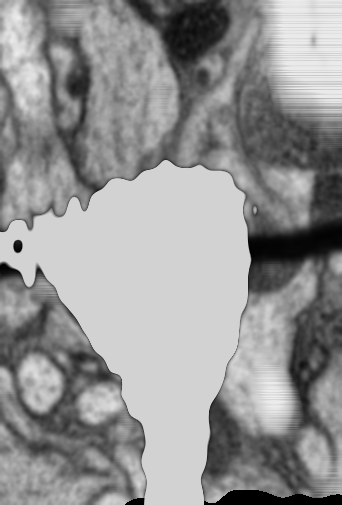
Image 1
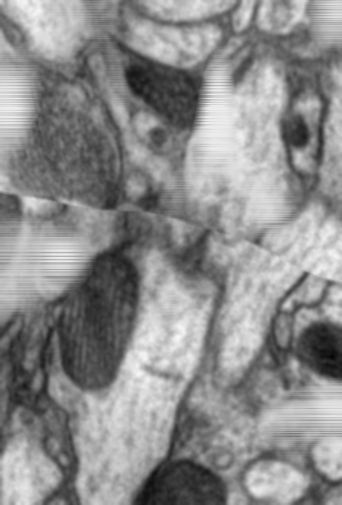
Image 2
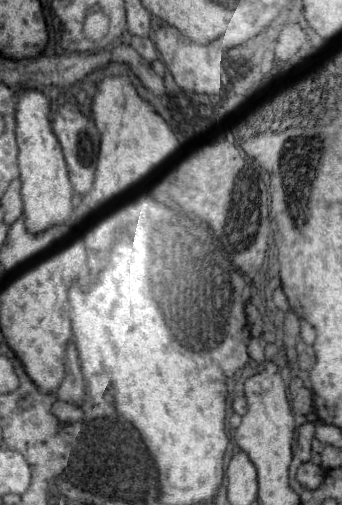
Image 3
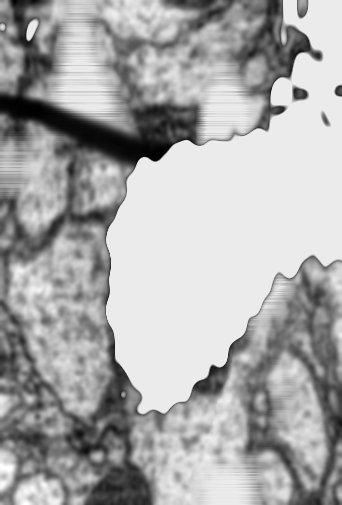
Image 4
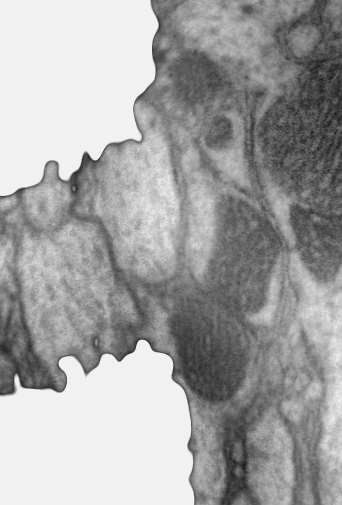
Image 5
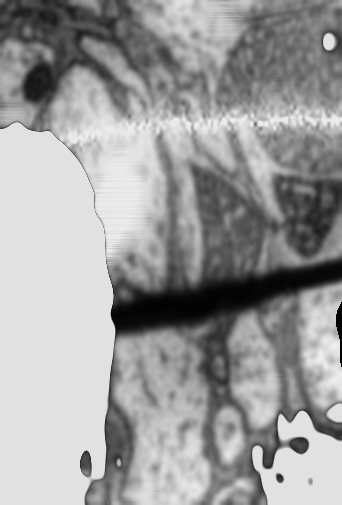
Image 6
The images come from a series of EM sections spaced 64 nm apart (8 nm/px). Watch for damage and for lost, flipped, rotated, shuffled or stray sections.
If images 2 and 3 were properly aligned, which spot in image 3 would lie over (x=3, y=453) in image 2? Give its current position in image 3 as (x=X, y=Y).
(x=287, y=415)

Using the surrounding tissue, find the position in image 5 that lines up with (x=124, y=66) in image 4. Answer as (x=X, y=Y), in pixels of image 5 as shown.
(x=166, y=21)

